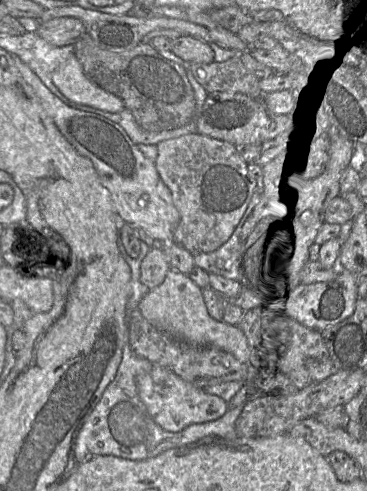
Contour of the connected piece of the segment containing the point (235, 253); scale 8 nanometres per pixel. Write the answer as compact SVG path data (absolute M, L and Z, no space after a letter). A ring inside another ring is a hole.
M258 188L228 241L213 252L195 253L195 267L205 270L208 274L215 274L229 280L238 280L240 282L240 256L243 246L240 234L244 223L256 206L256 201L259 202Z

